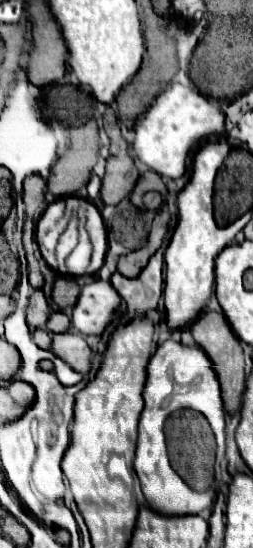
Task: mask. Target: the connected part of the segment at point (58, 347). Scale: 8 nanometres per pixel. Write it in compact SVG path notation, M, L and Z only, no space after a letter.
M71 332L65 334L51 334L53 352L65 360L75 372L87 374L91 370L91 348L87 342Z

